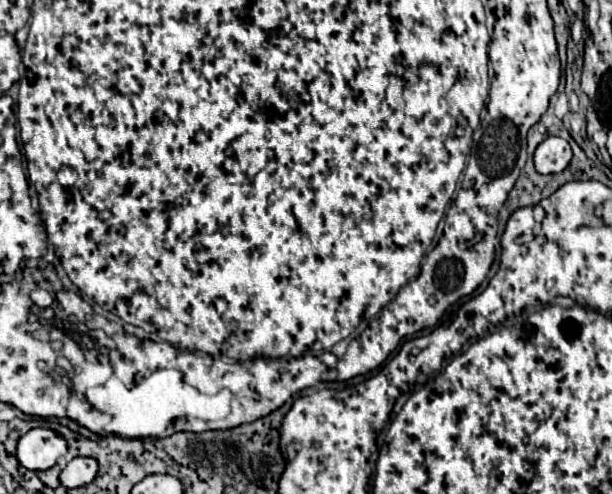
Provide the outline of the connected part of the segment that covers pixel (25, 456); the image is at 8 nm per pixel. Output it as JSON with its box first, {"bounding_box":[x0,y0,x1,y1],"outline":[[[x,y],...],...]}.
{"bounding_box":[17,428,67,470],"outline":[[[49,428],[29,430],[17,444],[17,460],[27,470],[47,470],[67,452],[67,442]]]}

